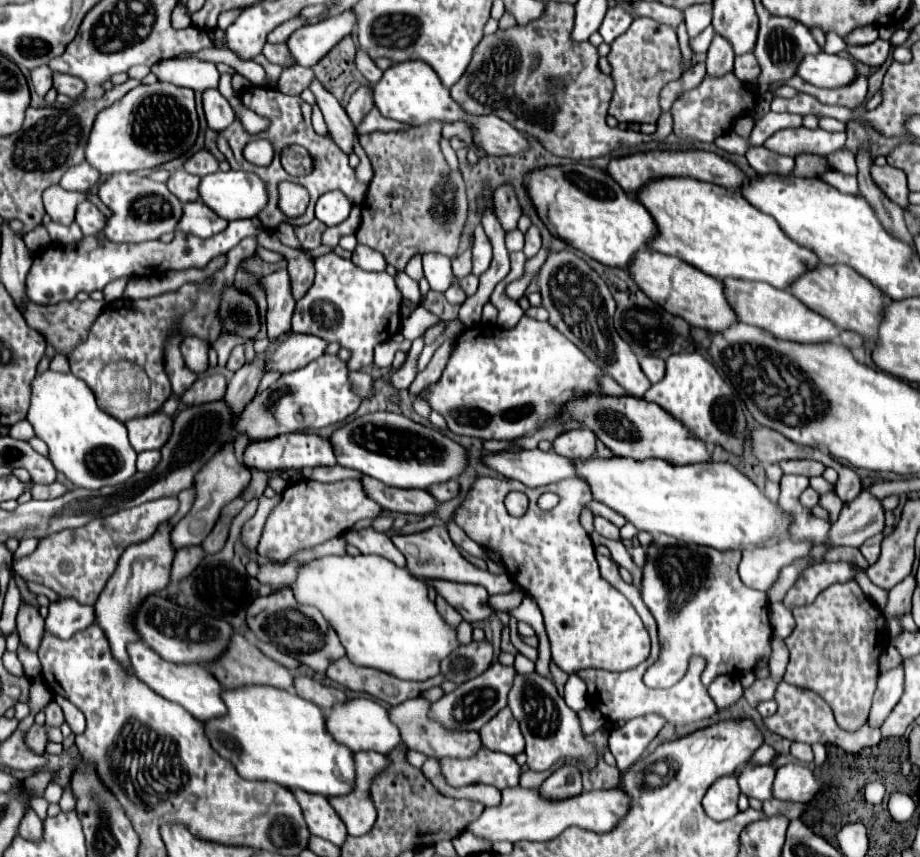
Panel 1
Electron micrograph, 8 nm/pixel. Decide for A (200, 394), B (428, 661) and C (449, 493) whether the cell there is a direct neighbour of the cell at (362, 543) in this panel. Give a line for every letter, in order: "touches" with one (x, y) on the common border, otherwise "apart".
A: apart
B: touches (384, 557)
C: apart

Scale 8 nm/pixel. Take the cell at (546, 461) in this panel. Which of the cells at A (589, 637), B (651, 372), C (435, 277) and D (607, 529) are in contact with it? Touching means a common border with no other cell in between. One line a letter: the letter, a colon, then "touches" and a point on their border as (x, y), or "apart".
A: touches (536, 486)
B: apart
C: apart
D: apart

